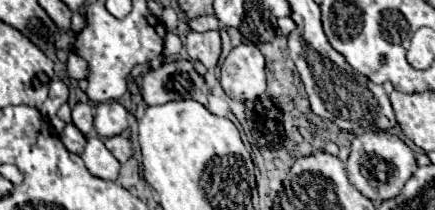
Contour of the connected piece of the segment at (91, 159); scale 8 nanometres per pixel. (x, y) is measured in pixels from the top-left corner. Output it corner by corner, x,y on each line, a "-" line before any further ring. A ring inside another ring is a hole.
97,137
87,139
87,147
81,159
85,161
85,167
89,169
89,173
99,179
115,181
119,175
119,161
111,155
111,151

